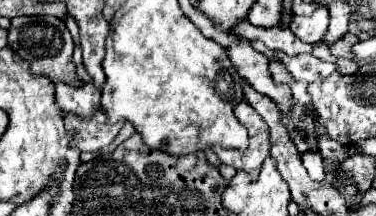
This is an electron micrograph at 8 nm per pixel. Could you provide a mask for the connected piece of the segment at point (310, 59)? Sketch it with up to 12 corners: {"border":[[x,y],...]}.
{"border":[[261,41],[255,49],[267,57],[277,57],[298,81],[321,81],[335,71],[337,63],[315,55],[287,57],[267,49]]}

